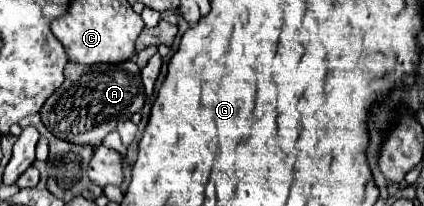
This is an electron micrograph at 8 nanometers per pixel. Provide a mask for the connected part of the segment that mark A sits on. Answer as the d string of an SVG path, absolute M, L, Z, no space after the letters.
M133 59L119 65L81 67L67 63L63 85L45 101L41 109L43 125L59 139L67 143L83 143L99 147L103 137L115 129L119 121L129 119L131 113L141 111L145 103L145 91L141 87L141 71Z

